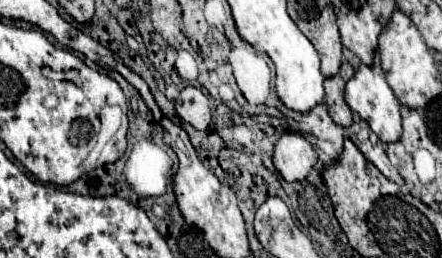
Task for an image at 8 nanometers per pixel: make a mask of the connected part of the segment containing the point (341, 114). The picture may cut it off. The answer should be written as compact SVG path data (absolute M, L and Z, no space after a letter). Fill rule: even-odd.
M343 62L339 74L325 80L325 104L329 108L333 122L341 128L347 128L353 124L353 114L351 114L351 110L343 98L345 96L345 84L349 82L349 78L353 78L353 74L355 74L355 70L351 68L351 64Z

